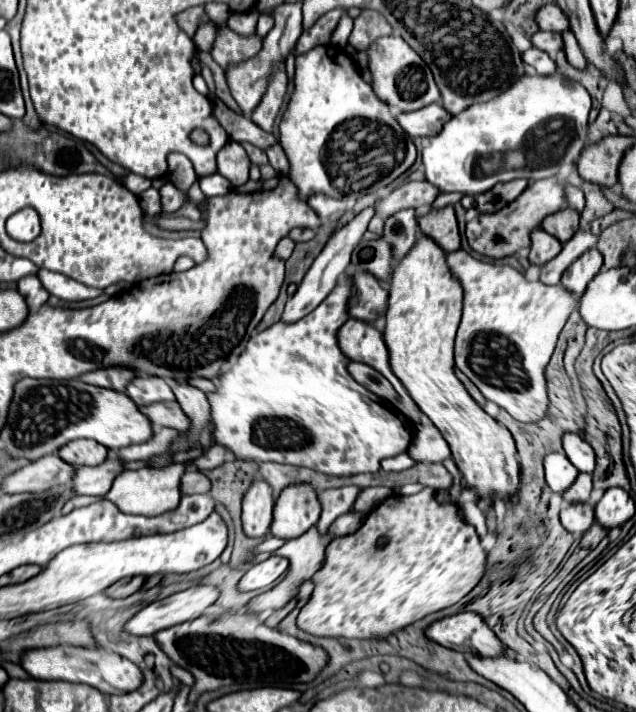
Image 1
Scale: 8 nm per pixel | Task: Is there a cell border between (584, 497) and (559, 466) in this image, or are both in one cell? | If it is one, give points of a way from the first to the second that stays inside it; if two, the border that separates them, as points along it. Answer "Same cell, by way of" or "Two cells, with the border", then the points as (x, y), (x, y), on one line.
Two cells, with the border (562, 496), (565, 492), (567, 492), (569, 488), (571, 488), (573, 482), (576, 482), (579, 472)

